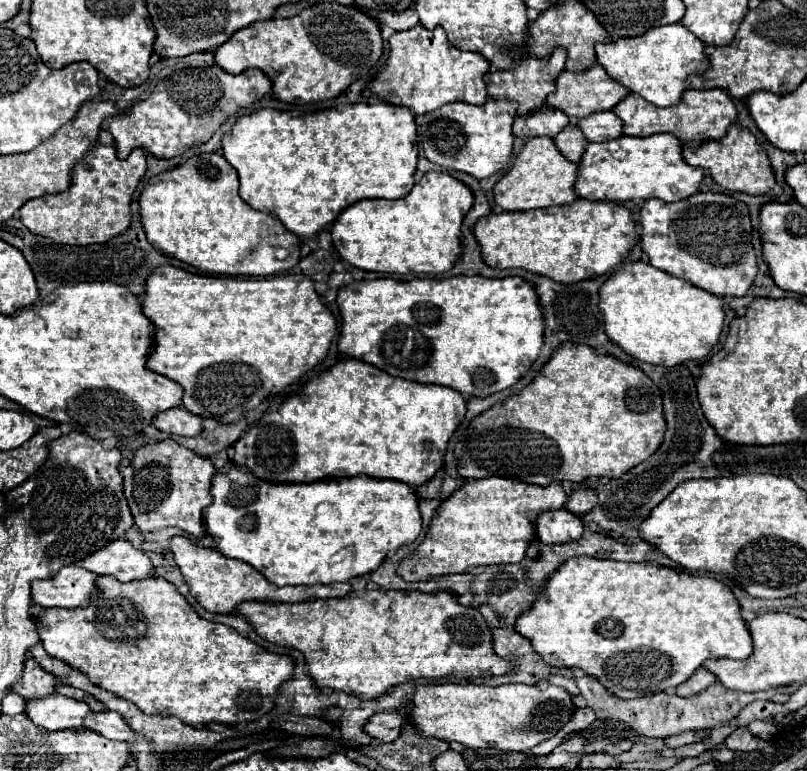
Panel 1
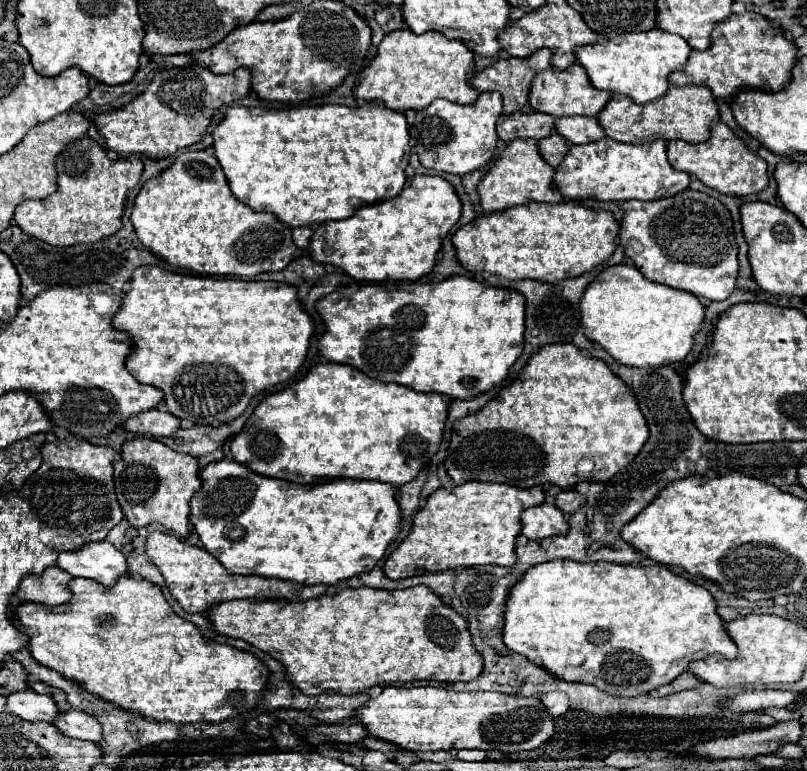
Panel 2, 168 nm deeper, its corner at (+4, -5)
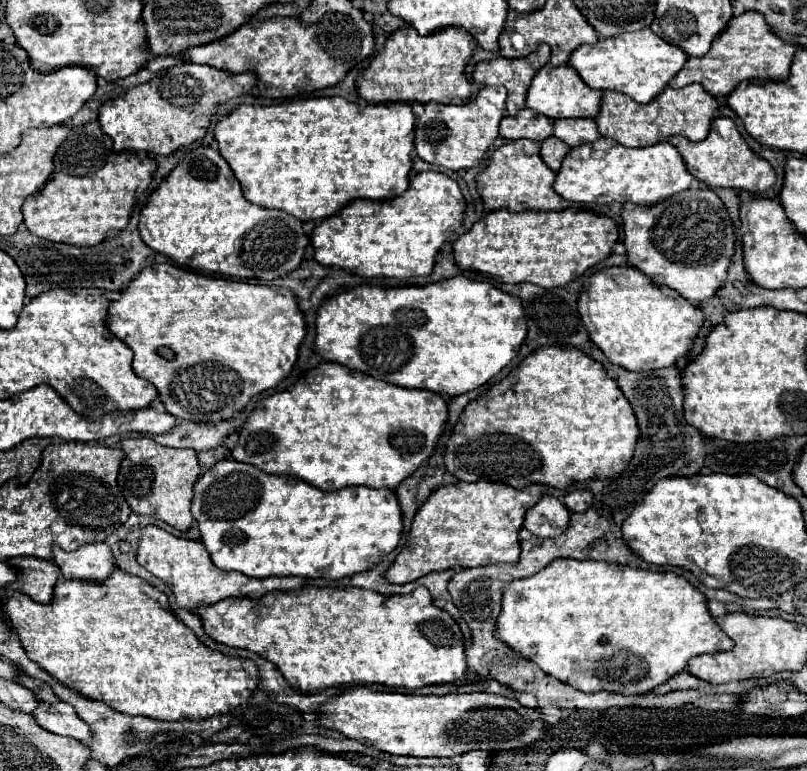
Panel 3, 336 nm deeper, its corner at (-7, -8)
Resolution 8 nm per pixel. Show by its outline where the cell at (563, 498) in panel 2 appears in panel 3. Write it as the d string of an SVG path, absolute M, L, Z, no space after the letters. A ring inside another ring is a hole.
M587 489L571 491L571 493L567 493L567 497L565 497L565 507L567 507L571 513L585 513L591 505L593 505L593 493L587 491Z

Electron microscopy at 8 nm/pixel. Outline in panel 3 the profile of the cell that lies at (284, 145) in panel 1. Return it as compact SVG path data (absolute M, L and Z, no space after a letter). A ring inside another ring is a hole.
M341 97L297 99L279 105L241 105L215 125L219 153L233 169L247 201L281 209L301 221L323 221L357 199L387 201L409 189L415 115L409 103L357 105Z

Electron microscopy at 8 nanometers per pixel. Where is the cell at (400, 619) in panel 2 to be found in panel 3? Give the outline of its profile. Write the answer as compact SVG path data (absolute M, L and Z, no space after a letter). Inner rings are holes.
M307 587L301 589L299 593L267 593L261 599L223 599L217 601L213 605L201 605L197 609L197 613L201 615L203 621L203 629L207 631L207 635L223 645L229 647L241 647L241 649L249 649L253 653L263 655L265 659L269 659L271 663L275 663L279 667L279 671L283 673L283 677L289 681L289 685L301 693L321 693L329 687L341 687L341 685L363 685L363 683L381 683L381 685L389 685L389 687L409 687L409 689L417 689L417 687L425 687L425 685L439 685L439 683L453 683L453 681L461 681L467 675L467 657L465 657L465 639L463 633L457 625L457 621L441 607L437 607L433 603L433 597L427 589L419 587L413 593L407 595L393 595L393 597L385 597L381 593L375 591L365 591L365 589L319 589L319 587Z

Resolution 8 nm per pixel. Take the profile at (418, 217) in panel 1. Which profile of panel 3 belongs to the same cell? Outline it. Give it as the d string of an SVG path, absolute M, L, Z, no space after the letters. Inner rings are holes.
M421 171L403 195L389 201L359 199L359 203L349 203L331 219L321 221L311 237L315 261L349 269L365 279L427 277L443 243L463 225L465 209L465 197L451 177Z

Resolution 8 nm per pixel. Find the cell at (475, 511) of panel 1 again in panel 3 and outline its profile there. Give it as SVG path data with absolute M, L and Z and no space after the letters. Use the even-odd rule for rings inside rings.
M459 481L455 485L439 487L417 511L407 545L387 569L385 577L391 583L403 585L433 571L519 561L519 531L523 527L525 513L541 497L541 485L529 485L521 491L491 481Z

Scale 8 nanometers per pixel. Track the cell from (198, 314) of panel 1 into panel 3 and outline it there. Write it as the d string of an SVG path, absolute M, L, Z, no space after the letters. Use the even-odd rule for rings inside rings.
M171 263L143 269L121 293L121 299L109 305L107 327L133 349L135 375L157 387L167 413L193 423L227 421L237 411L243 411L257 393L275 389L297 363L299 345L307 335L305 317L291 289L209 277Z

